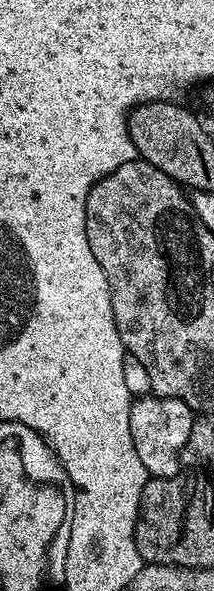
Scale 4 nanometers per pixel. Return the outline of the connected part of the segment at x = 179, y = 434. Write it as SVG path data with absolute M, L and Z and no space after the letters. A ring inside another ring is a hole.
M138 397L130 404L130 424L132 425L132 445L136 445L136 453L140 457L140 462L143 463L147 476L155 479L170 479L174 475L179 474L183 470L184 464L182 462L182 450L188 441L188 435L192 433L192 425L194 424L196 415L190 410L190 406L179 399L159 399L157 397Z

